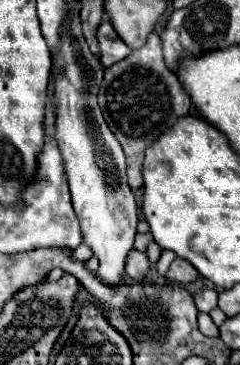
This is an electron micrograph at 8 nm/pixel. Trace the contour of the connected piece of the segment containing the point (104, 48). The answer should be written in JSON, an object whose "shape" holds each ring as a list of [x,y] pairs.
{"shape":[[[104,20],[98,28],[98,44],[100,44],[100,60],[102,66],[112,66],[114,62],[120,62],[122,58],[126,58],[132,50],[118,38],[118,34],[114,32],[112,24],[108,20]]]}

